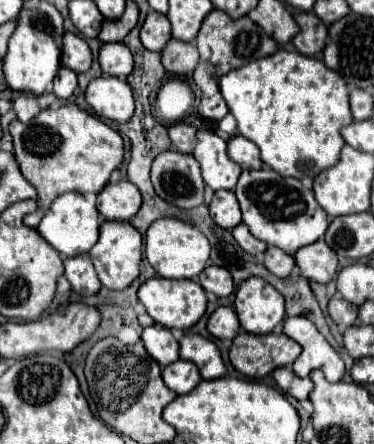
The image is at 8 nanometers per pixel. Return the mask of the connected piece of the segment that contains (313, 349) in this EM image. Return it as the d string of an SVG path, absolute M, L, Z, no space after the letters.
M294 317L284 321L284 333L302 345L302 353L294 361L298 377L308 377L312 369L322 369L330 383L338 383L344 377L344 361L308 319Z

